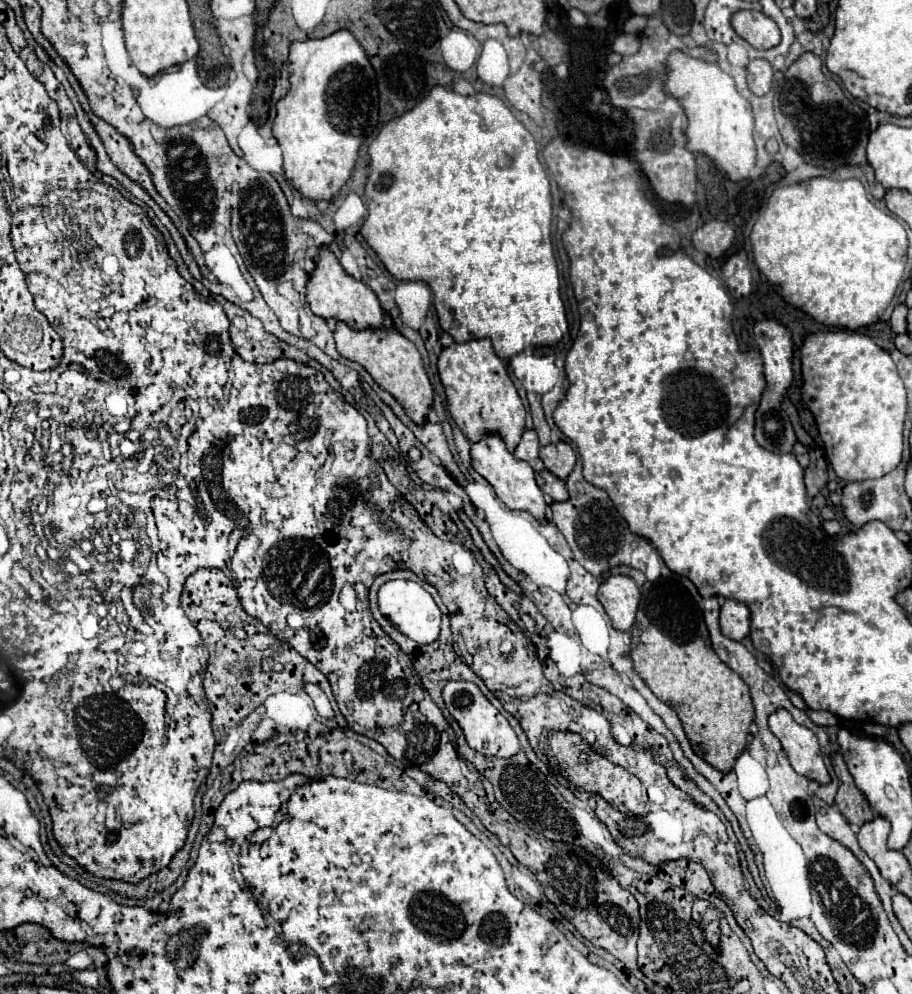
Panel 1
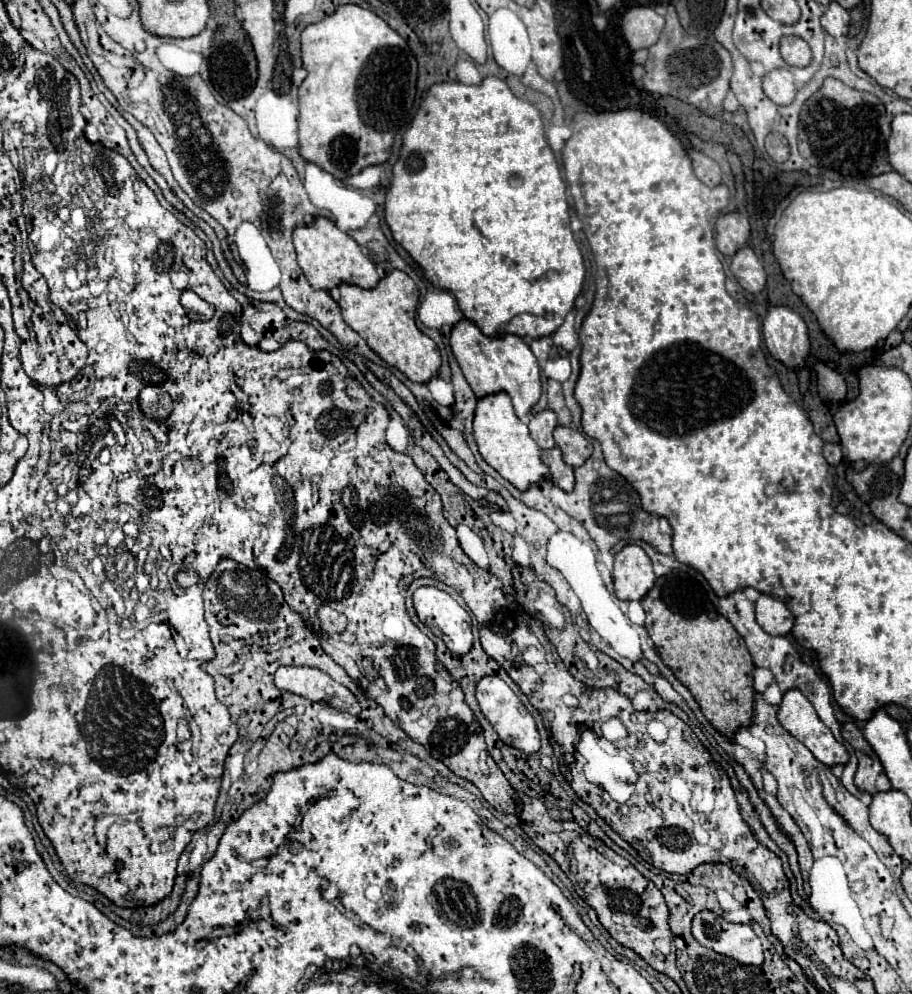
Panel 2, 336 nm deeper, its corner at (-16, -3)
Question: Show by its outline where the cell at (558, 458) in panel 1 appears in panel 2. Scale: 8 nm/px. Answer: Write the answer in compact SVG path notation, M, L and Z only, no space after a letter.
M558 425L554 429L554 439L564 453L564 461L570 467L580 467L592 455L592 445L586 441L586 437L580 431L572 427Z

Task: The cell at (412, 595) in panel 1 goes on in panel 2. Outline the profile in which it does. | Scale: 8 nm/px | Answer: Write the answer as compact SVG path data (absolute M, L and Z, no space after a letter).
M420 587L414 591L414 607L424 625L440 637L456 655L472 649L472 619L446 591L436 587Z

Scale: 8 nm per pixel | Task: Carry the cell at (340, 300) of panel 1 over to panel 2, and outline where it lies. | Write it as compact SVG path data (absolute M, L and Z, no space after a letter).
M314 217L310 225L296 227L292 231L292 241L296 247L296 255L298 255L298 265L302 267L308 283L314 289L332 289L340 281L356 283L364 289L372 289L380 281L374 261L360 249L360 245L348 233L340 231L326 217Z

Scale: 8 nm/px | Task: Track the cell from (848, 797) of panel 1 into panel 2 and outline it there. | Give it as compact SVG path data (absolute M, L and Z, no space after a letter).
M854 721L844 723L842 737L854 747L856 757L858 757L858 771L856 771L856 777L854 777L856 787L860 791L868 791L870 795L874 795L876 791L892 789L890 779L886 777L878 755L874 753L870 743L864 739L862 731L858 729L858 725Z

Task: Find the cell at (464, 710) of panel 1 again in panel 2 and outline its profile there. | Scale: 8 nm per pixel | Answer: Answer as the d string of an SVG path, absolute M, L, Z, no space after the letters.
M484 677L476 685L476 697L484 717L492 723L496 733L506 745L512 745L524 753L536 753L540 749L540 733L536 729L536 721L532 713L524 707L524 703L516 697L516 693L500 679L500 677Z

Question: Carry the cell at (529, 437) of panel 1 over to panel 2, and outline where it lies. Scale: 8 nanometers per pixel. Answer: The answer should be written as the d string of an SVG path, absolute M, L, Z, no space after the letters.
M544 409L544 411L532 415L528 427L530 427L532 439L540 445L540 449L552 449L556 445L554 437L552 437L552 431L556 425L558 425L556 413L550 409Z

